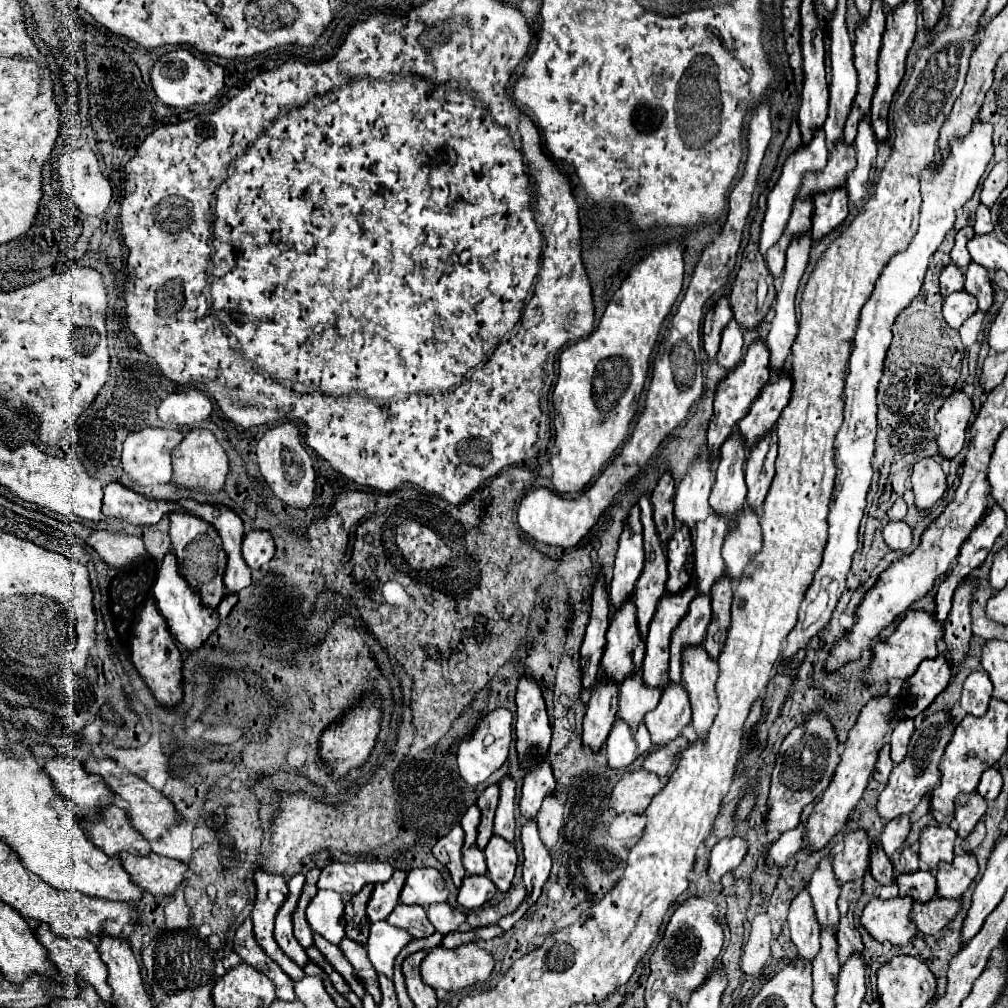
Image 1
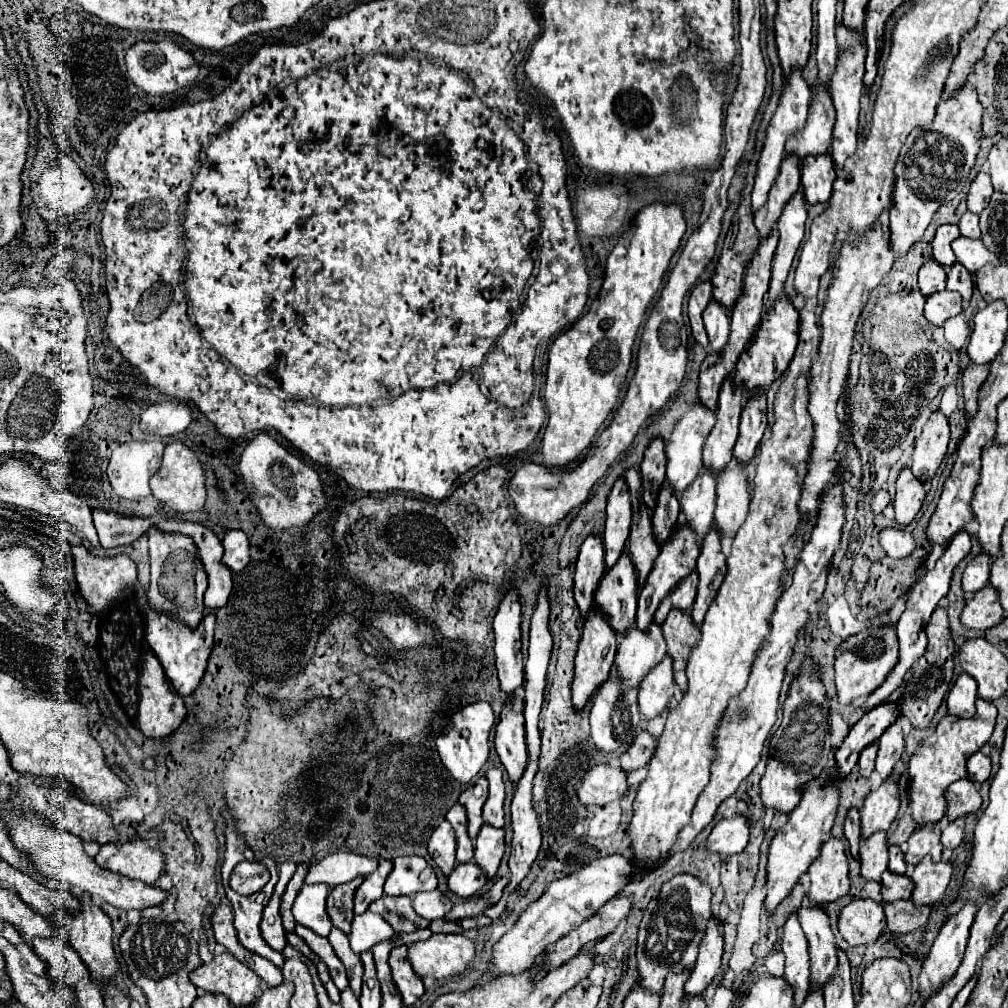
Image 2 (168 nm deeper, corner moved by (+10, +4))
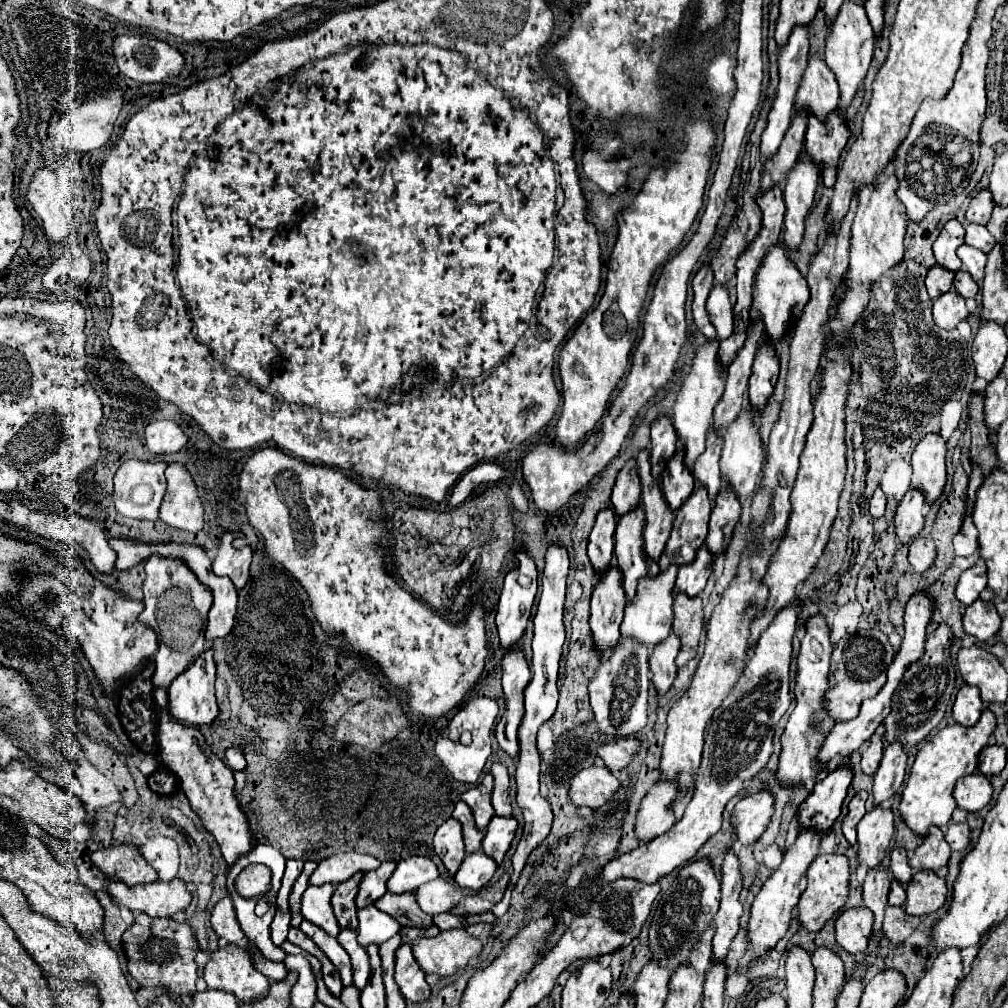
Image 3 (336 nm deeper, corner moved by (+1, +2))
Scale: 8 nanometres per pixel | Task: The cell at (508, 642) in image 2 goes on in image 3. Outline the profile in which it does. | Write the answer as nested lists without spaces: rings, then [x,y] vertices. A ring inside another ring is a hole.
[[[516,552],[516,558],[518,568],[504,578],[496,614],[496,626],[504,650],[512,650],[522,640],[536,596],[536,564],[526,552]]]

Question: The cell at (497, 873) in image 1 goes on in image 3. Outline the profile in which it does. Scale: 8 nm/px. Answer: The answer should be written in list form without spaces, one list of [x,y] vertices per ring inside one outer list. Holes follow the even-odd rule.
[[[494,816],[492,822],[486,828],[486,836],[482,840],[482,848],[484,854],[494,858],[496,864],[502,864],[504,854],[508,852],[512,840],[514,840],[514,832],[516,832],[518,824],[514,818],[502,818],[502,816]]]

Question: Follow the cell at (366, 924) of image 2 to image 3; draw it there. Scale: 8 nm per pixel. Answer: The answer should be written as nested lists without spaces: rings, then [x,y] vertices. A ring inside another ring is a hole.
[[[376,906],[358,910],[358,944],[370,946],[370,944],[382,944],[388,938],[396,936],[400,930],[400,924],[394,922],[388,914],[380,912]]]

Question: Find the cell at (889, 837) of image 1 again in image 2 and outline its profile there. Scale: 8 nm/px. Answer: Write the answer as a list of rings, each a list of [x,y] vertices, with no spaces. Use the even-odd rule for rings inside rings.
[[[875,832],[871,838],[861,842],[859,848],[861,876],[865,880],[875,880],[881,884],[881,874],[887,870],[887,834]]]

